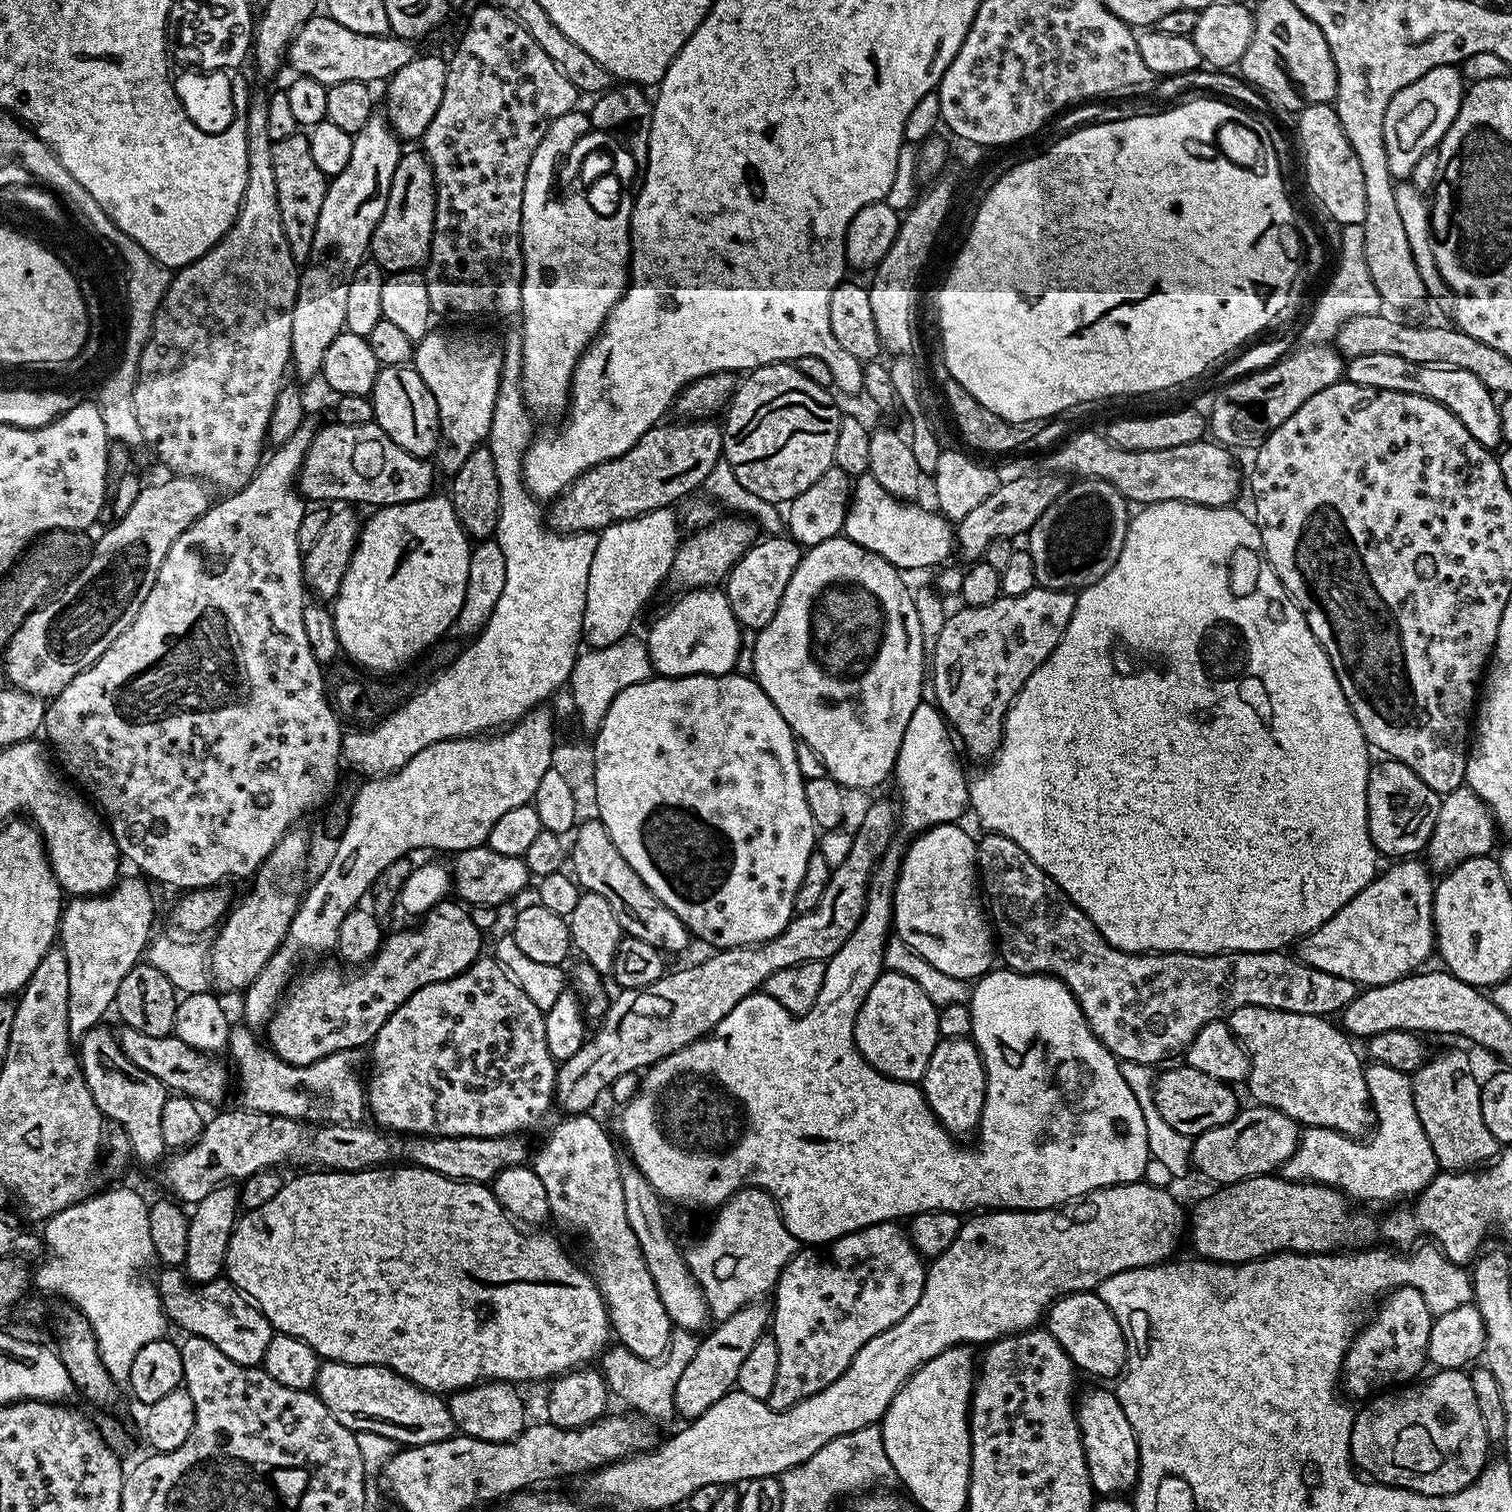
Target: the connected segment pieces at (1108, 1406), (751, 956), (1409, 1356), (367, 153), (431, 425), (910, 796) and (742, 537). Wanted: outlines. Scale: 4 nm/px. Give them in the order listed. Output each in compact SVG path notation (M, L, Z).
M1092 1388L1079 1393L1076 1404L1076 1421L1080 1427L1080 1437L1084 1443L1084 1453L1088 1463L1088 1477L1093 1493L1104 1498L1112 1498L1131 1489L1140 1474L1140 1451L1134 1430L1118 1402L1115 1391Z
M876 808L869 814L864 829L857 834L856 840L854 836L848 851L832 868L832 877L826 886L824 901L814 911L797 915L778 938L751 948L727 948L717 951L712 954L716 956L710 957L702 964L694 965L693 968L680 968L677 972L669 971L649 988L626 988L617 991L617 996L615 993L614 999L608 1005L608 1011L602 1017L604 1025L597 1030L596 1037L593 1040L591 1037L580 1047L578 1054L574 1054L574 1058L563 1061L556 1069L555 1095L559 1102L561 1100L564 1103L566 1110L564 1112L568 1116L591 1113L592 1107L596 1104L596 1095L607 1084L614 1083L619 1076L624 1076L627 1072L636 1072L639 1068L647 1070L662 1058L670 1058L670 1054L690 1046L696 1040L704 1039L738 1001L755 993L770 978L770 974L792 968L795 964L827 962L834 954L838 954L838 950L842 950L842 946L850 938L850 934L854 934L854 930L860 925L860 919L864 917L868 881L885 851L884 839L892 828L892 816L894 820L893 809L891 812L888 808Z
M1405 1284L1391 1289L1384 1298L1384 1305L1377 1310L1376 1317L1351 1337L1348 1350L1344 1353L1342 1384L1348 1387L1352 1396L1368 1398L1381 1390L1407 1385L1426 1368L1434 1319L1426 1298L1422 1298L1418 1289Z
M373 114L352 138L350 162L342 174L328 181L318 226L314 229L314 246L300 273L300 285L292 311L290 326L291 371L300 380L312 380L322 373L326 350L338 334L345 331L346 297L354 270L369 255L372 235L386 210L390 182L402 155L402 141L383 115Z
M384 366L376 375L376 381L372 387L370 397L376 415L375 424L402 450L406 450L415 456L431 457L436 447L441 447L440 419L438 418L438 402L434 402L434 394L422 382L412 366Z
M921 702L921 704L916 707L914 714L910 714L910 723L906 726L906 734L902 734L902 746L898 750L898 758L896 759L896 767L894 769L894 781L896 780L896 788L900 791L900 812L898 808L898 816L904 819L904 824L909 828L910 831L916 832L915 834L923 834L930 828L936 828L940 824L954 824L957 823L961 818L960 815L964 811L969 811L970 808L970 780L969 777L964 777L964 768L960 765L960 760L956 757L957 745L954 743L953 733L948 727L948 721L945 720L942 713L940 713L939 707L932 702Z
M736 514L725 515L725 520L719 518L703 525L692 537L680 544L673 565L670 566L669 577L680 579L684 590L708 590L725 579L733 566L744 557L744 551L751 548L757 539L758 532L753 521L741 518Z

